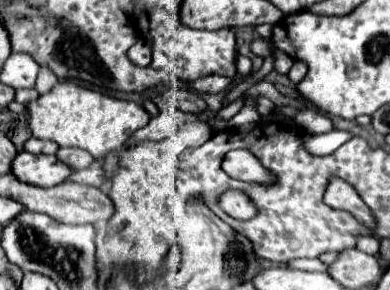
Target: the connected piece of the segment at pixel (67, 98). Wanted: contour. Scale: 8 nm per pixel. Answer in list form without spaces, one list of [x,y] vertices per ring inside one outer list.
[[[59,82],[49,94],[39,96],[37,102],[27,104],[29,128],[35,138],[57,142],[61,148],[87,150],[95,160],[101,160],[139,128],[147,126],[149,114],[143,106],[127,100],[115,100],[95,90],[77,86],[75,82]]]

